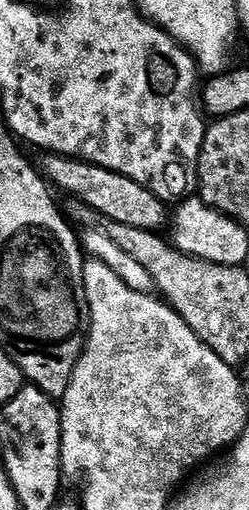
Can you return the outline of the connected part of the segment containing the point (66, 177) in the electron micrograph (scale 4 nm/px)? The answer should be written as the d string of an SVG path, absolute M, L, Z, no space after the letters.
M45 153L38 163L45 179L55 184L66 193L78 198L82 203L120 225L137 227L147 232L156 232L165 227L168 220L167 205L148 188L144 188L133 179L126 178L108 168L98 167L88 161L75 157L59 156L56 153Z

